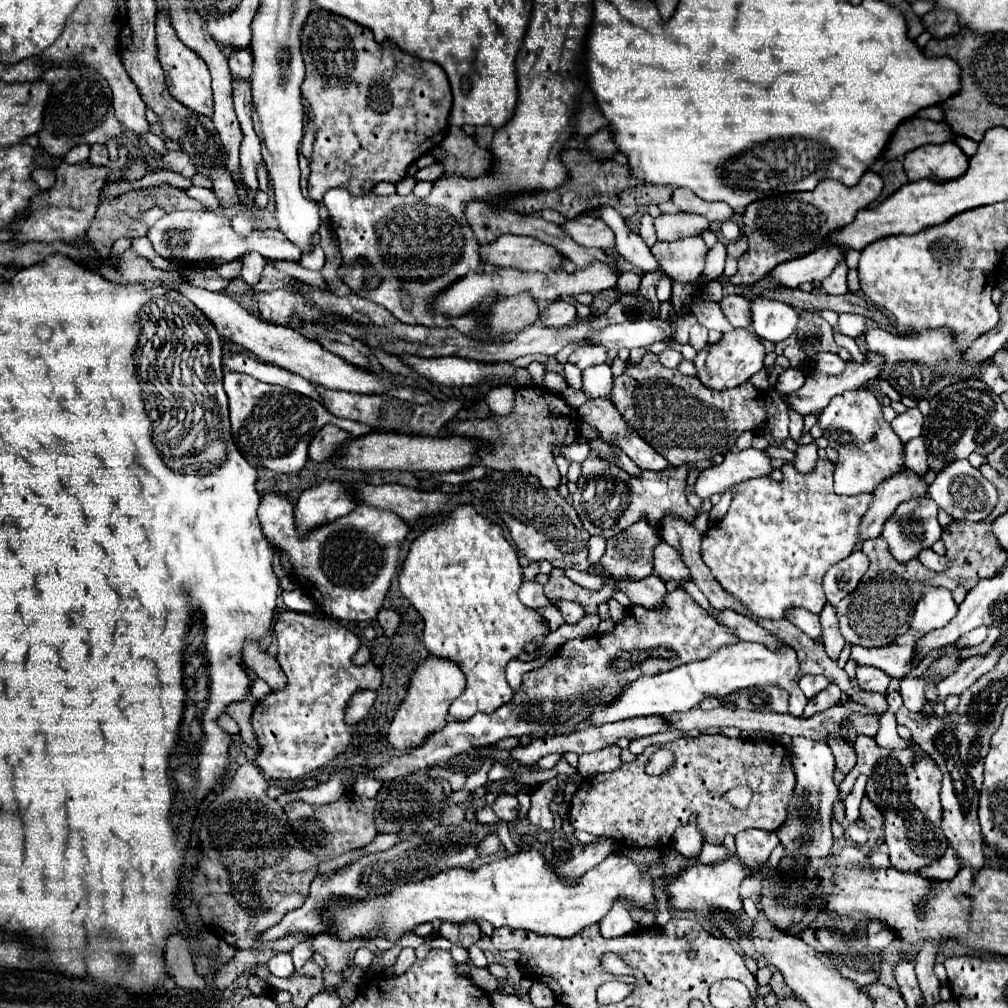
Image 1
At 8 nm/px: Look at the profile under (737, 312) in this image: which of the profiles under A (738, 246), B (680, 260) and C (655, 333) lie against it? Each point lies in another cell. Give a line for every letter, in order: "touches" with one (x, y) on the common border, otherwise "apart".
A: apart
B: apart
C: apart

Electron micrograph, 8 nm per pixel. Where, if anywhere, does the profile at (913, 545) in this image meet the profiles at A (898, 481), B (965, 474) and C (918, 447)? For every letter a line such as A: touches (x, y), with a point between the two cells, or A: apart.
A: touches (896, 508)
B: touches (933, 500)
C: apart

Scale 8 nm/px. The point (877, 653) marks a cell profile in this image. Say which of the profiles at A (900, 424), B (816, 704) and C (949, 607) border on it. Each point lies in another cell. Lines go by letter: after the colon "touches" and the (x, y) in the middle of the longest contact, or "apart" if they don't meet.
A: apart
B: apart
C: touches (915, 631)

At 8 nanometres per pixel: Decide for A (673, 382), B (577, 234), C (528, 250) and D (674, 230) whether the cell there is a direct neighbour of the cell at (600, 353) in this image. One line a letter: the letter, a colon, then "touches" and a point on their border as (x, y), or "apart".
A: apart
B: apart
C: apart
D: apart

